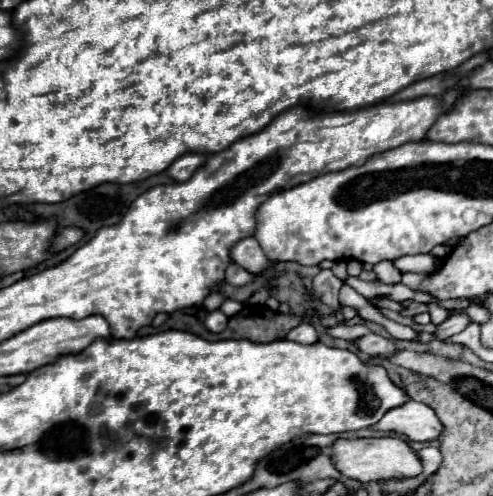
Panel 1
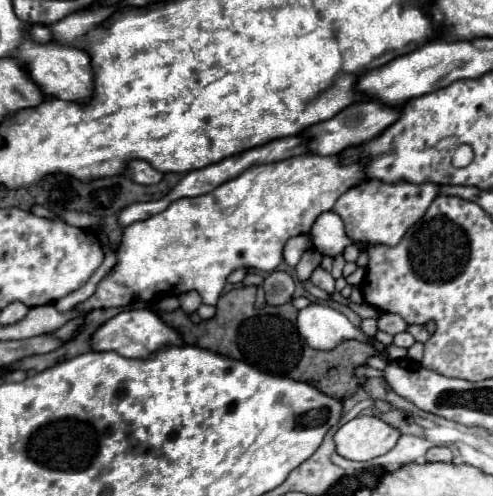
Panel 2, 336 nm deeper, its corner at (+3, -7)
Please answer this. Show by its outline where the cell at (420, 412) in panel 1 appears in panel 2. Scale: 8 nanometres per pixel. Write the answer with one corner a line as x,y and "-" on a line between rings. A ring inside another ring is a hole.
359,415
335,433
337,453
353,461
369,461
397,445
401,431
379,417

